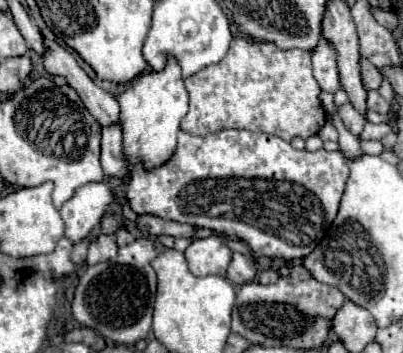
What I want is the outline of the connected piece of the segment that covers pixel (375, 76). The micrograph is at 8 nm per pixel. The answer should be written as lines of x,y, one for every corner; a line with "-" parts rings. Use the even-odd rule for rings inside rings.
361,57
361,79
365,89
379,89
381,85
381,73
375,65
371,65
367,59

